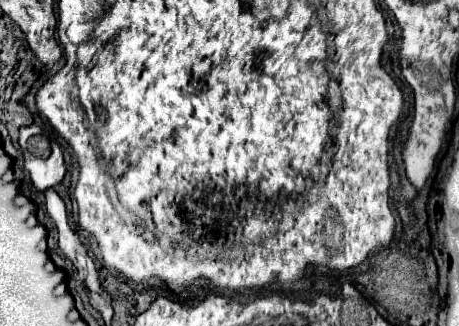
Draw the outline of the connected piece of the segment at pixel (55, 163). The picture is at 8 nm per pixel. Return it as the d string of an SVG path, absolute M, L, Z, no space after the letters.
M56 141L52 143L52 155L48 159L40 159L40 157L34 157L30 151L24 151L24 167L30 173L32 185L42 193L62 183L66 175L66 163L62 157L62 149Z

